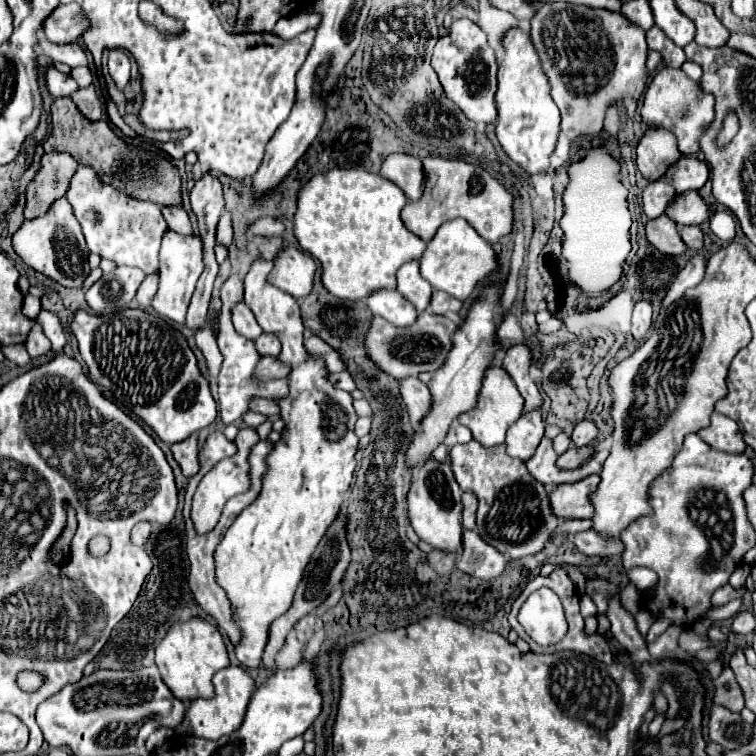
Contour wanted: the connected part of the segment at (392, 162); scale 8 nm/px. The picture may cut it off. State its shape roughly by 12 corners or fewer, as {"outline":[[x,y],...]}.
{"outline":[[390,154],[380,174],[408,200],[422,196],[420,158]]}

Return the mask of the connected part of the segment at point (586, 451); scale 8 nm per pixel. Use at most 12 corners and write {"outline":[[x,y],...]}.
{"outline":[[570,446],[556,464],[562,470],[582,466],[594,446]]}

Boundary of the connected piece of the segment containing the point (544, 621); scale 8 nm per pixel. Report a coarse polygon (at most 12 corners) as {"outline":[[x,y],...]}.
{"outline":[[550,588],[528,596],[518,622],[540,646],[568,630],[564,608]]}

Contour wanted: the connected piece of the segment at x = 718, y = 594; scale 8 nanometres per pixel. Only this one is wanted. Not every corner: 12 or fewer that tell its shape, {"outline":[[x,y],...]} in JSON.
{"outline":[[730,584],[714,592],[714,606],[726,604],[744,596],[746,588],[732,588]]}

